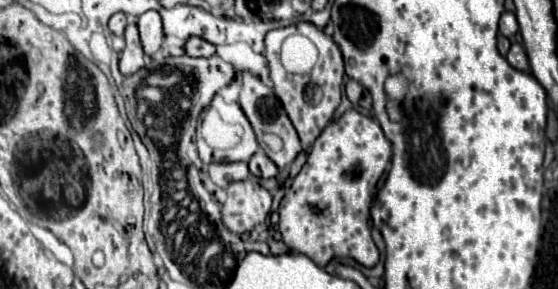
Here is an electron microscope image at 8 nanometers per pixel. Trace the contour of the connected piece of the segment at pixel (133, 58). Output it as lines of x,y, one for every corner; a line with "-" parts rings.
130,22
126,26
126,48
120,58
120,72
124,76
128,76
128,74
134,74
136,70
140,70
142,66
144,66
144,50
140,44
138,26
134,22

